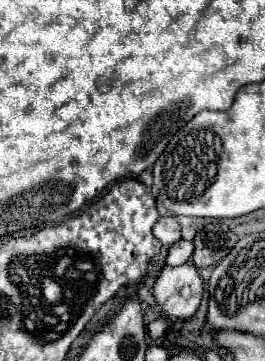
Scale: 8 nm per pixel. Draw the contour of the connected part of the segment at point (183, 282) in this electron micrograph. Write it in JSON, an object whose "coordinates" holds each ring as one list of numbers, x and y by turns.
{"coordinates":[[193,263,179,267,163,267,157,277,153,297,161,307,161,315,169,319,169,331,163,345,175,345,175,323,185,321,195,315,203,295,203,281]]}

